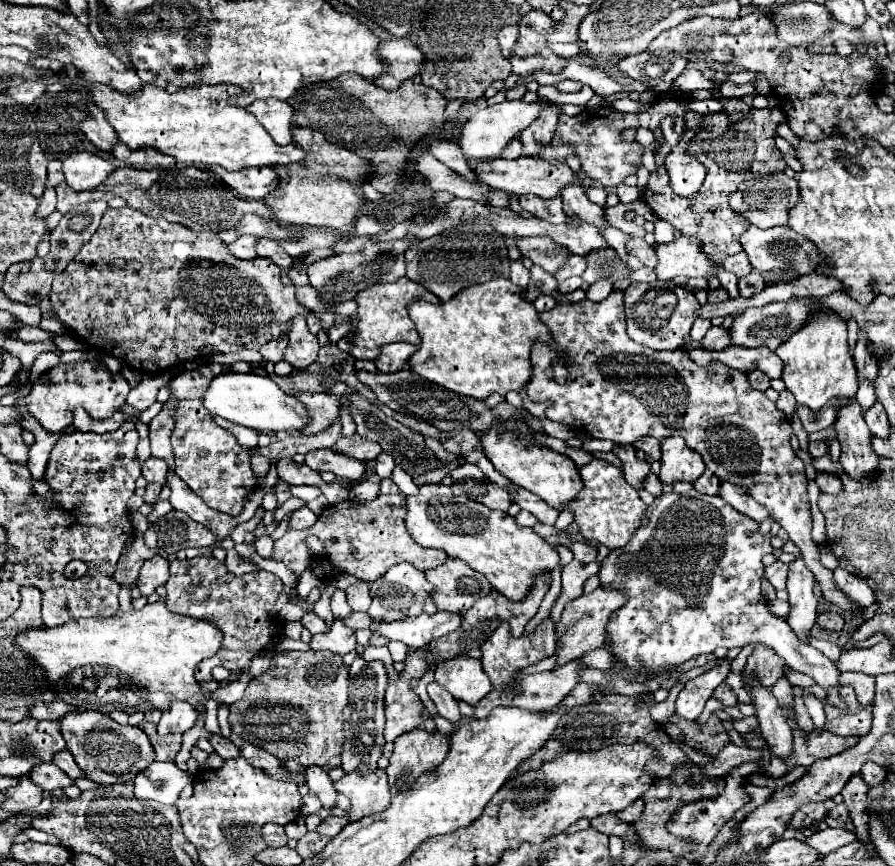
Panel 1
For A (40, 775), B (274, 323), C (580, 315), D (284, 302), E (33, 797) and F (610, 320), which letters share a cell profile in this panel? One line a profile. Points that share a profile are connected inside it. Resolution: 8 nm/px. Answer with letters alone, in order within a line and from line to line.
A
B D
C F
E

